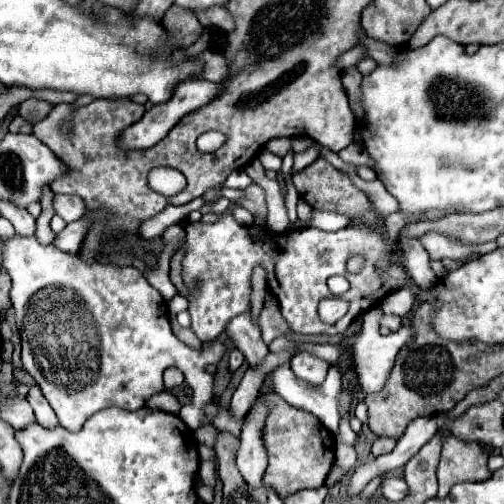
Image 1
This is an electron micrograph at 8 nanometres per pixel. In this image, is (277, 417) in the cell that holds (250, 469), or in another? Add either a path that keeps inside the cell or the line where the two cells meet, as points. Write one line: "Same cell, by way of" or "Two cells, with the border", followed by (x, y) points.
Two cells, with the border (262, 398), (264, 406), (268, 409), (267, 416), (264, 416), (263, 430), (264, 448), (266, 449), (268, 459), (268, 465), (263, 477), (264, 487)

